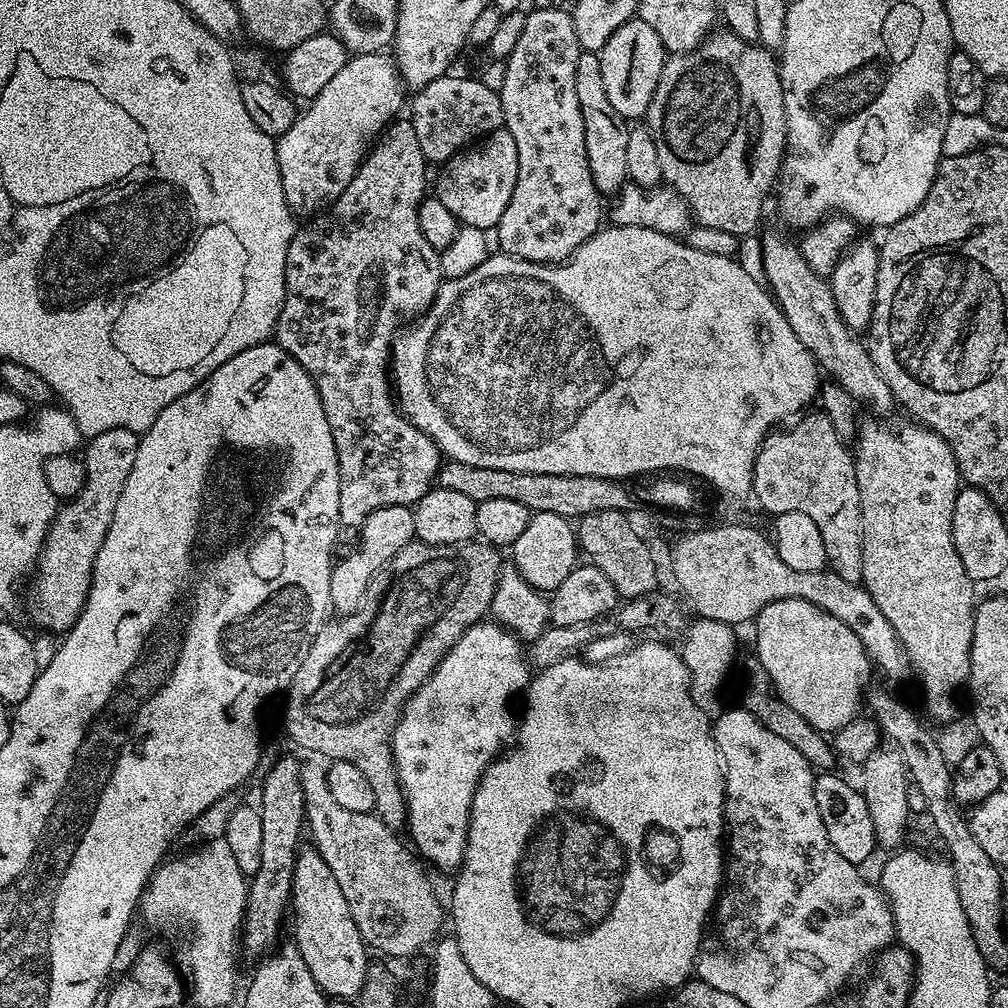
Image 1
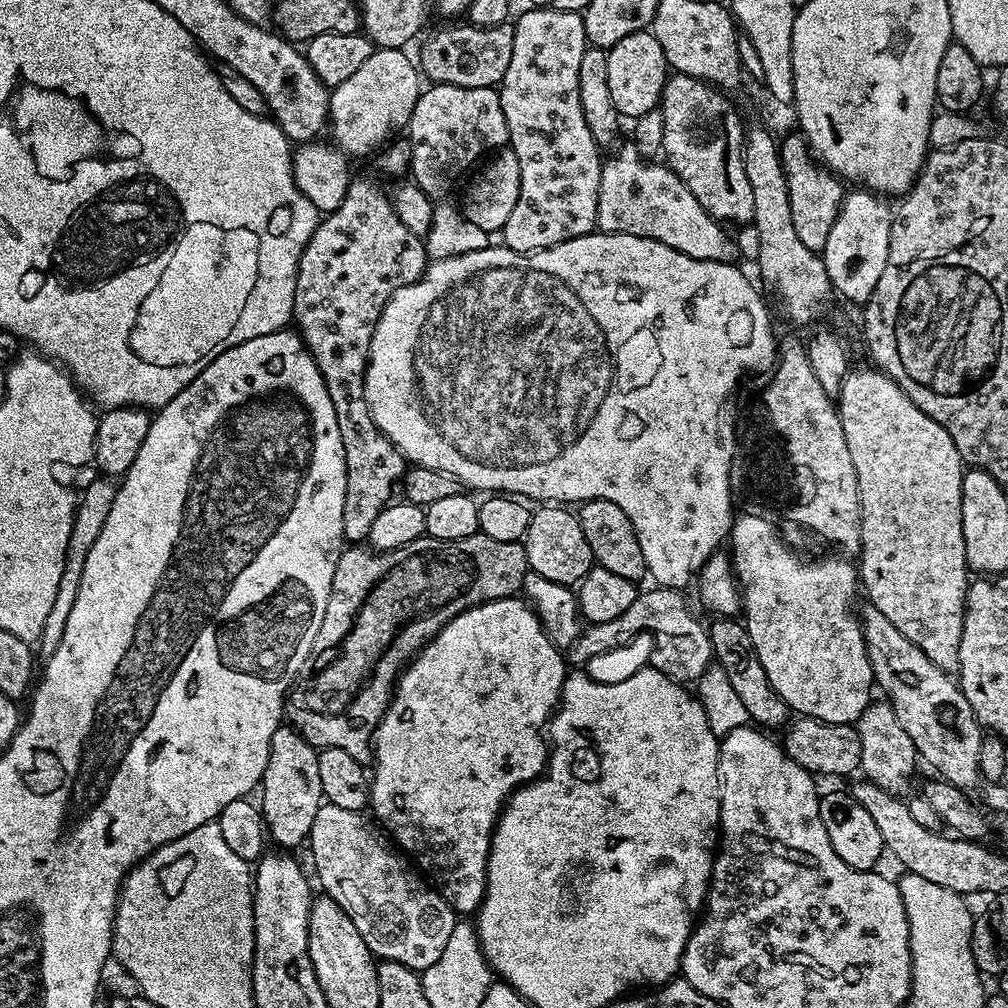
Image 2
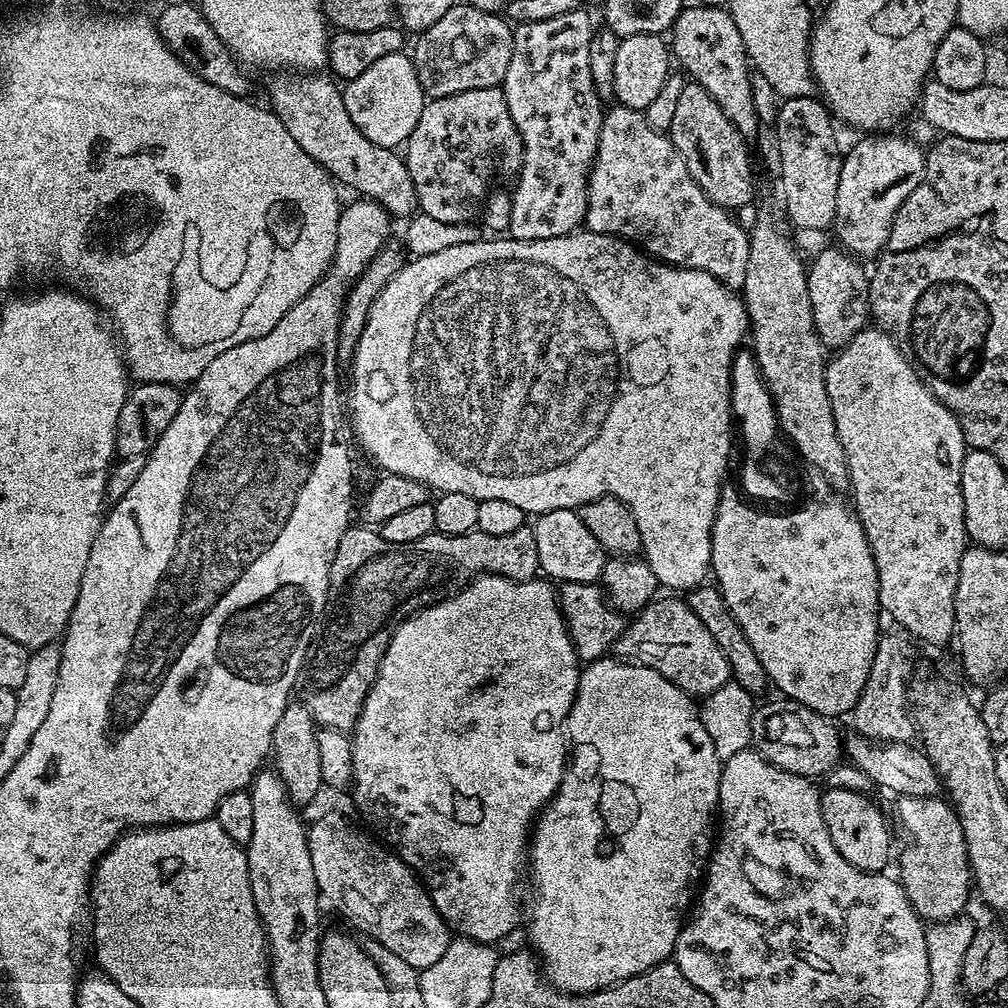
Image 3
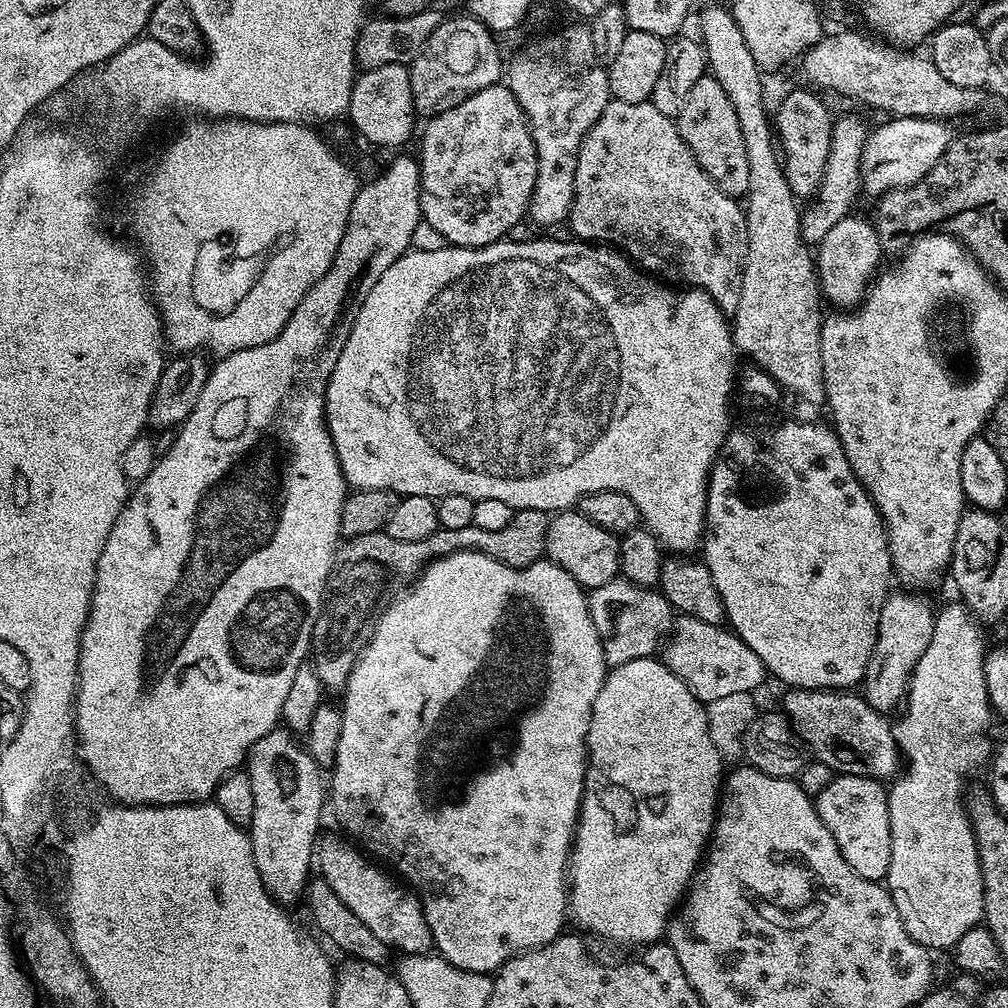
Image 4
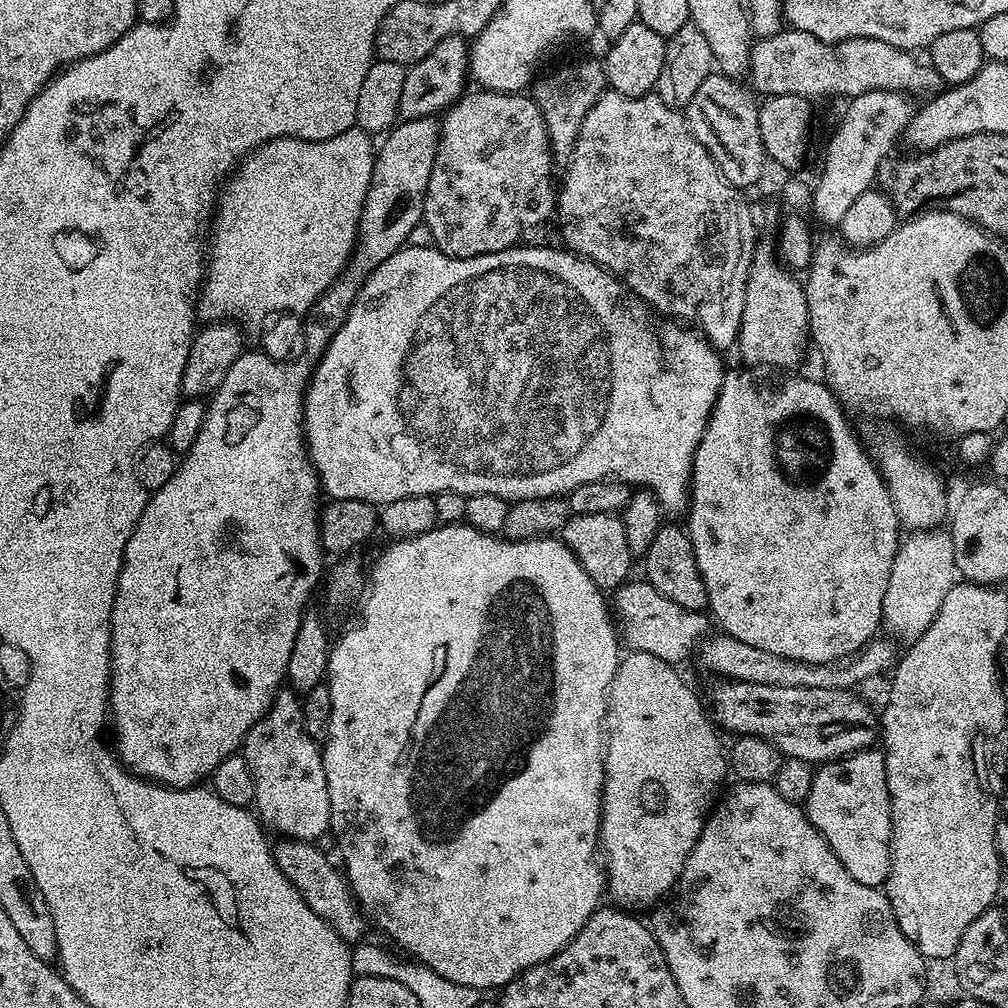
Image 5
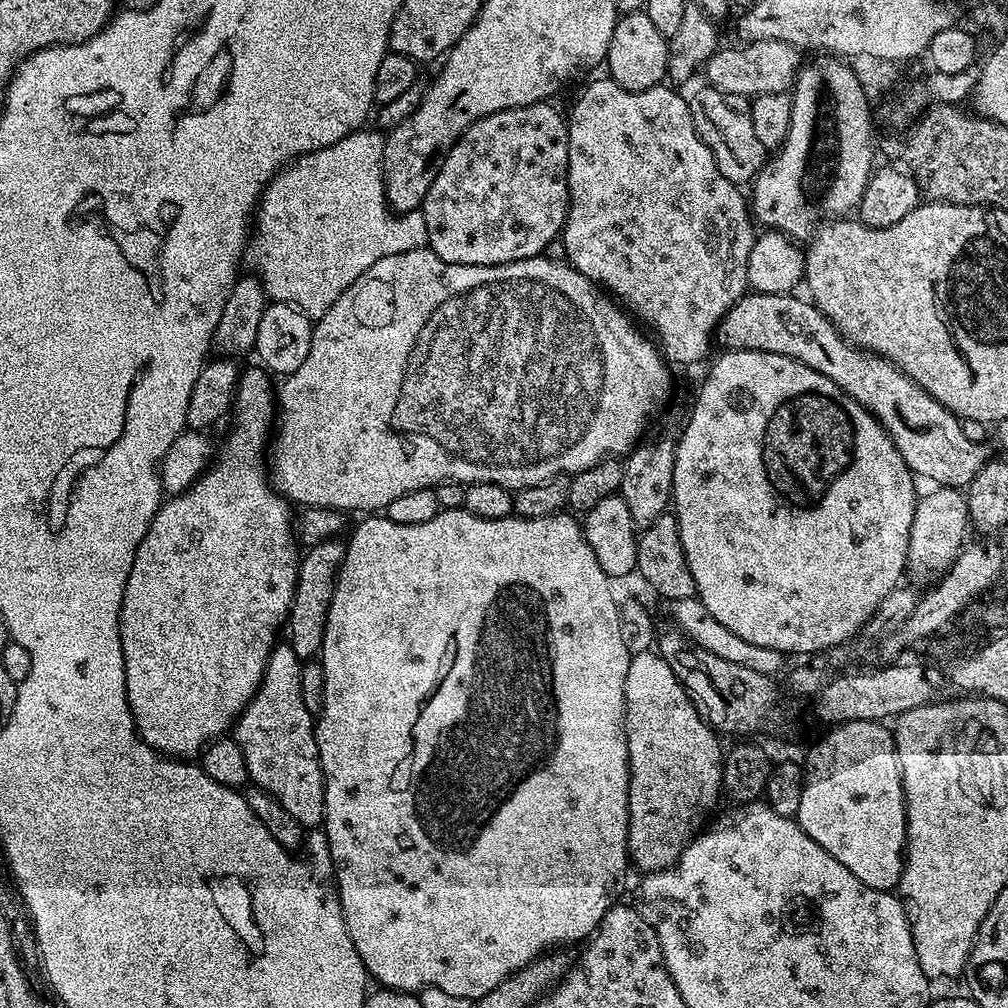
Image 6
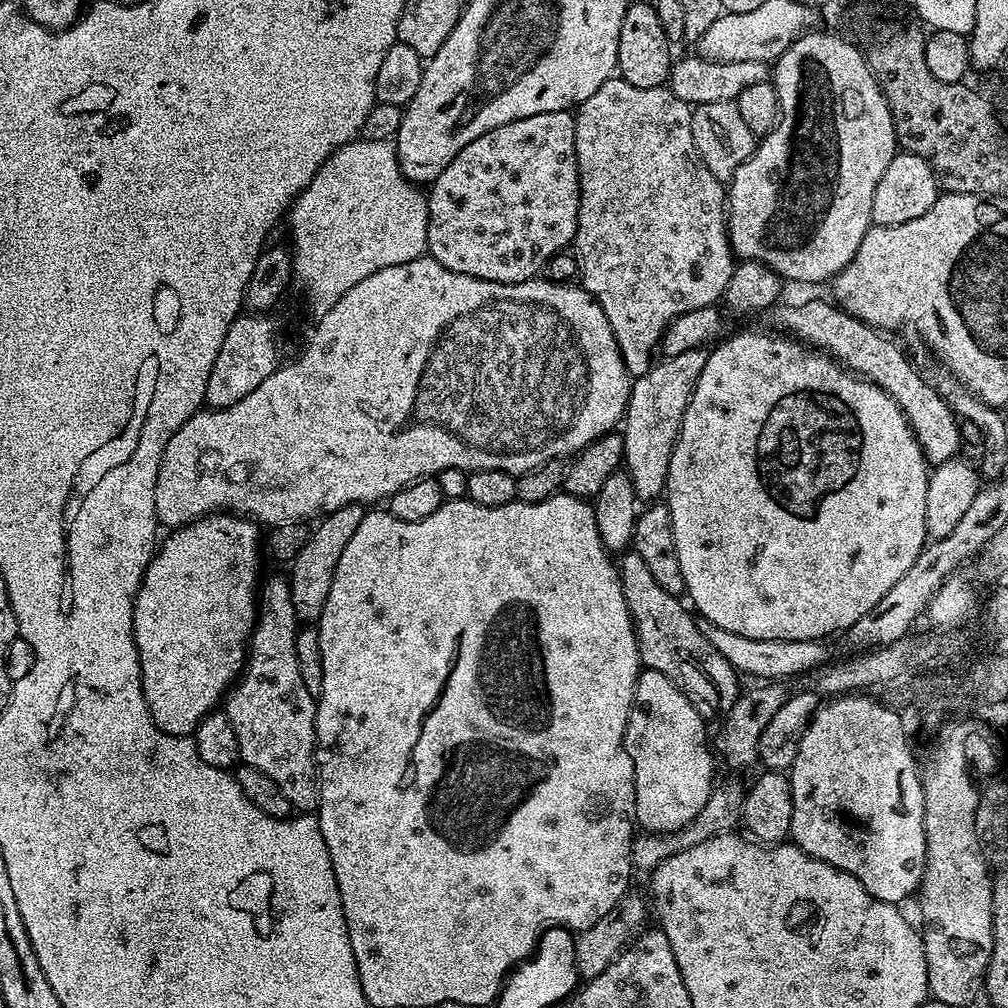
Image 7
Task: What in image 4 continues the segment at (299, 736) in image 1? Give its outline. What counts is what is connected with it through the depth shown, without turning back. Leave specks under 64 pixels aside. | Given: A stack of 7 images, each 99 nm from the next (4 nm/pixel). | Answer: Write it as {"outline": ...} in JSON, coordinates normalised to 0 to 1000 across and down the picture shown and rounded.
{"outline":[[[518,504],[509,507],[506,519],[498,522],[498,526],[474,526],[474,522],[467,520],[458,526],[438,523],[419,538],[395,538],[395,534],[387,534],[379,526],[342,535],[329,552],[317,611],[310,626],[308,658],[317,678],[325,685],[340,684],[361,643],[367,616],[378,602],[377,594],[384,589],[385,579],[412,576],[422,560],[434,552],[445,552],[457,546],[471,546],[502,562],[521,563],[541,551],[545,515],[543,508]]]}

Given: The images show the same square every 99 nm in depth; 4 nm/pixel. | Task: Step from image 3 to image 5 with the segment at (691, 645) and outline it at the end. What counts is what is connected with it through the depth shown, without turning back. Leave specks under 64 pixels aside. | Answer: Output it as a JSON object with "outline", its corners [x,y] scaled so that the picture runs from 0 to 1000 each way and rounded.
{"outline":[[[721,629],[703,630],[692,644],[692,652],[707,672],[753,680],[792,681],[804,684],[846,684],[849,679],[861,675],[888,662],[891,643],[884,634],[866,633],[856,639],[846,651],[839,651],[827,658],[798,658],[788,654],[776,653],[776,649],[764,649],[764,645],[752,645],[732,633]]]}

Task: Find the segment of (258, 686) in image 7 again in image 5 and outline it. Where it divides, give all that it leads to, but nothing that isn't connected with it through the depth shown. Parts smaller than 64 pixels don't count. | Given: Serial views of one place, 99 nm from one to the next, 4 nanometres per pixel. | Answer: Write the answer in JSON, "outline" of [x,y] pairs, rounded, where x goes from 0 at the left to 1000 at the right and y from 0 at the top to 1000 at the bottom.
{"outline":[[[279,685],[275,687],[274,691],[270,693],[270,699],[266,701],[266,707],[256,716],[252,716],[250,723],[248,723],[248,725],[242,729],[240,748],[248,760],[248,768],[252,768],[252,806],[259,818],[266,823],[271,821],[272,824],[278,825],[274,827],[277,827],[279,830],[288,833],[309,833],[311,835],[316,834],[316,829],[319,828],[320,825],[322,828],[327,821],[327,788],[325,787],[325,781],[323,780],[323,764],[321,763],[321,752],[319,749],[318,739],[314,737],[312,731],[310,731],[304,724],[300,694],[293,686]]]}

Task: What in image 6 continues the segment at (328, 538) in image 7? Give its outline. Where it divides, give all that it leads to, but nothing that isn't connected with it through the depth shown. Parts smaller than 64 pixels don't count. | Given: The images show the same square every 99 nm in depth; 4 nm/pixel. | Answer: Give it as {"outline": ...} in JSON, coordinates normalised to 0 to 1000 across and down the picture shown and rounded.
{"outline":[[[340,535],[324,536],[305,545],[298,553],[298,564],[292,581],[292,593],[284,616],[285,638],[300,657],[316,652],[317,642],[323,629],[323,613],[327,609],[327,597],[331,593],[333,570],[337,568],[337,559],[341,557]]]}

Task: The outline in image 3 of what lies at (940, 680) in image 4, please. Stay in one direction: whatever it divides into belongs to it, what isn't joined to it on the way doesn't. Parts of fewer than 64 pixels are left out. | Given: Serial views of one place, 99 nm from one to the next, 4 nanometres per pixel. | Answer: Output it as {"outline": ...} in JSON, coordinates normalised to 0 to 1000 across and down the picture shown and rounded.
{"outline":[[[894,790],[888,795],[889,810],[901,828],[901,837],[893,849],[893,866],[891,872],[897,879],[897,886],[903,891],[907,903],[918,915],[932,915],[934,913],[946,913],[957,904],[960,897],[960,881],[965,880],[964,862],[960,860],[960,840],[954,827],[954,819],[950,815],[948,807],[943,798],[937,792],[903,792]]]}

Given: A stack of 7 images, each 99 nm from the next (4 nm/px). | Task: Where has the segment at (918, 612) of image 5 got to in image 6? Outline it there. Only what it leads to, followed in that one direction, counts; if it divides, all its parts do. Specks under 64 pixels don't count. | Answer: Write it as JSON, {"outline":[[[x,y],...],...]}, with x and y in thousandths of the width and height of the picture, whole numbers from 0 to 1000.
{"outline":[[[929,482],[912,493],[907,506],[907,518],[903,522],[901,543],[902,568],[909,571],[932,572],[950,554],[952,545],[957,543],[956,527],[961,527],[960,493],[951,484]]]}

